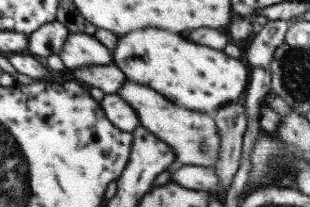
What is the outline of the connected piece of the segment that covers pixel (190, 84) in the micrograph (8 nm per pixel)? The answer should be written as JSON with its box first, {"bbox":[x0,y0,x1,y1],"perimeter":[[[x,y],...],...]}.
{"bbox":[113,28,251,112],"perimeter":[[[143,28],[119,36],[113,50],[113,64],[131,82],[149,86],[179,106],[203,112],[215,112],[229,101],[243,98],[251,73],[242,61],[161,28]]]}

